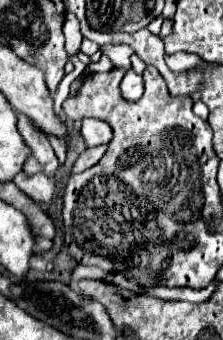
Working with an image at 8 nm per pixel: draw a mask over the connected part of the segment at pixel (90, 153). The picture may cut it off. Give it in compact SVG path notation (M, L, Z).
M100 144L100 146L88 148L86 152L82 152L82 154L80 154L80 158L78 158L78 160L76 160L76 164L74 164L74 172L78 174L78 172L84 172L84 170L92 168L94 164L98 164L98 160L104 156L106 148L108 148L108 144Z

